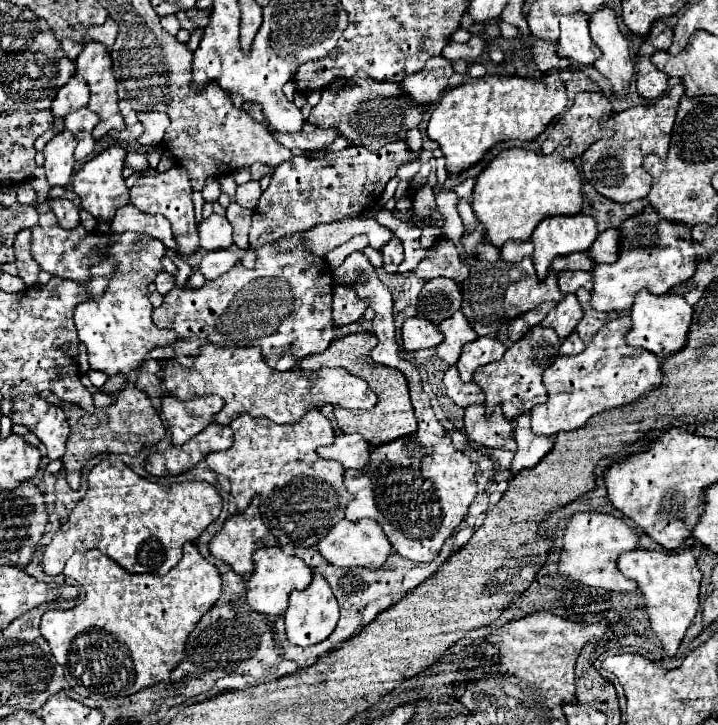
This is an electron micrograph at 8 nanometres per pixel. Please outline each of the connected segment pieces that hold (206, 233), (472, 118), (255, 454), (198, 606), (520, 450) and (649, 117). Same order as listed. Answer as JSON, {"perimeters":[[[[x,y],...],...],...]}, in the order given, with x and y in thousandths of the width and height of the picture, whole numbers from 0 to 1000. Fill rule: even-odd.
{"perimeters":[[[[294,297],[291,302],[283,302],[277,310],[277,327],[280,327],[280,343],[297,346],[297,343],[316,343],[325,338],[322,327],[322,308],[313,297]]],[[[779,95],[756,101],[753,106],[675,103],[656,114],[648,112],[617,131],[595,170],[595,189],[611,197],[623,219],[623,236],[636,241],[670,222],[673,214],[695,194],[745,192],[759,181],[767,164],[784,156],[787,145],[790,131]]],[[[444,564],[428,567],[419,581],[405,586],[386,586],[369,575],[350,575],[344,570],[336,570],[322,581],[319,589],[325,594],[325,614],[313,622],[291,625],[286,630],[286,639],[294,650],[319,661],[322,683],[327,686],[330,702],[341,705],[352,683],[364,686],[366,716],[389,749],[408,754],[436,754],[447,741],[458,735],[458,727],[469,724],[478,716],[478,705],[486,691],[486,680],[478,669],[478,644],[469,636],[447,633],[439,625],[444,614],[458,614],[467,606],[458,578]]],[[[258,749],[252,774],[227,796],[177,790],[138,757],[107,760],[91,777],[88,790],[110,804],[116,823],[102,840],[65,843],[57,851],[57,876],[88,917],[96,948],[124,964],[177,961],[205,945],[233,939],[235,926],[255,909],[263,870],[308,818],[302,782],[277,763],[272,749]]],[[[723,572],[717,578],[717,608],[720,608],[720,622],[712,636],[712,652],[723,652],[726,647],[745,644],[753,630],[759,630],[770,619],[770,606],[756,603],[756,600],[742,600],[740,586],[737,586],[737,572]]],[[[943,114],[926,131],[912,137],[912,142],[876,148],[845,164],[843,172],[857,172],[857,186],[851,192],[829,194],[809,214],[809,233],[815,250],[820,250],[840,272],[859,280],[898,274],[907,261],[907,241],[893,230],[896,219],[904,211],[915,211],[918,217],[929,214],[935,178],[948,131],[951,131],[951,114]]]]}

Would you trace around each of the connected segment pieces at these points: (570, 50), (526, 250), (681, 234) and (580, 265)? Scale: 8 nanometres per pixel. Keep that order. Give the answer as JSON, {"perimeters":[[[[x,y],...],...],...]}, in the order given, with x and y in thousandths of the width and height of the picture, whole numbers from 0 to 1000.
{"perimeters":[[[[787,21],[781,23],[781,48],[776,59],[776,76],[795,84],[826,90],[837,79],[834,65],[826,59],[818,37],[818,21]]],[[[706,332],[698,341],[698,357],[703,360],[720,360],[734,352],[742,352],[742,335],[740,332]]],[[[909,286],[870,302],[862,310],[862,352],[857,363],[831,363],[823,371],[826,401],[823,423],[831,429],[873,429],[884,407],[901,396],[907,404],[929,404],[937,393],[957,388],[968,377],[968,341],[962,313],[918,299]]],[[[795,349],[795,352],[781,352],[781,354],[773,354],[770,363],[767,363],[767,374],[770,377],[781,377],[781,374],[790,374],[790,371],[815,371],[820,374],[826,368],[826,360],[820,357],[818,349]]]]}

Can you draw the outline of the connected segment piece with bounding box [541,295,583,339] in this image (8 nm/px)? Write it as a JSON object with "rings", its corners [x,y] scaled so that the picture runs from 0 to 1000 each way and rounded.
{"rings":[[[787,407],[773,421],[773,426],[753,443],[753,448],[756,451],[770,451],[779,459],[779,465],[787,468],[801,454],[809,434],[812,434],[812,426],[809,426],[804,410],[801,407]]]}

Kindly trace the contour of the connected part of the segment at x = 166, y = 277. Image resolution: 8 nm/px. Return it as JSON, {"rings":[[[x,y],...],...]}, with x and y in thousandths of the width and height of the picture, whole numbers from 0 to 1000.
{"rings":[[[221,374],[219,382],[216,382],[216,393],[219,393],[219,401],[224,407],[230,407],[230,404],[235,404],[244,396],[244,382],[235,379],[233,374]]]}

